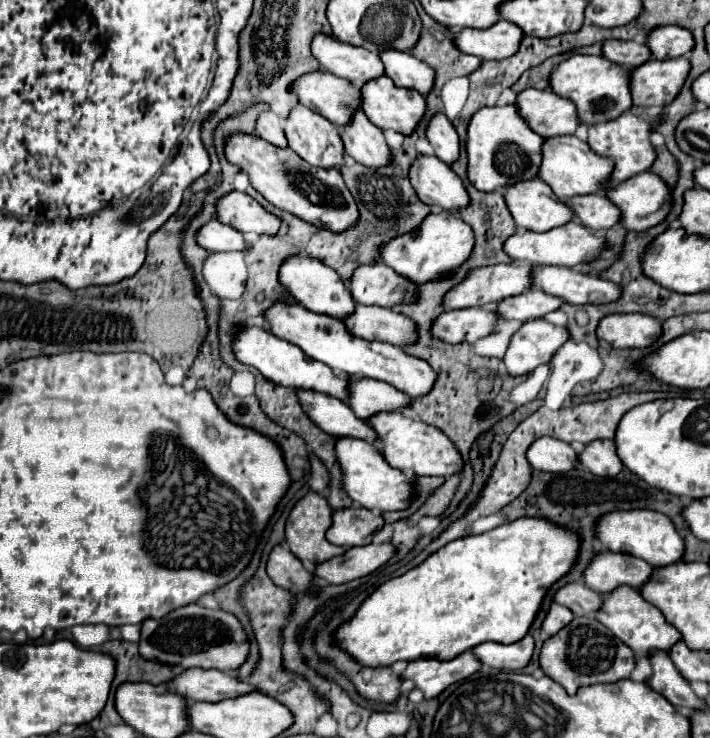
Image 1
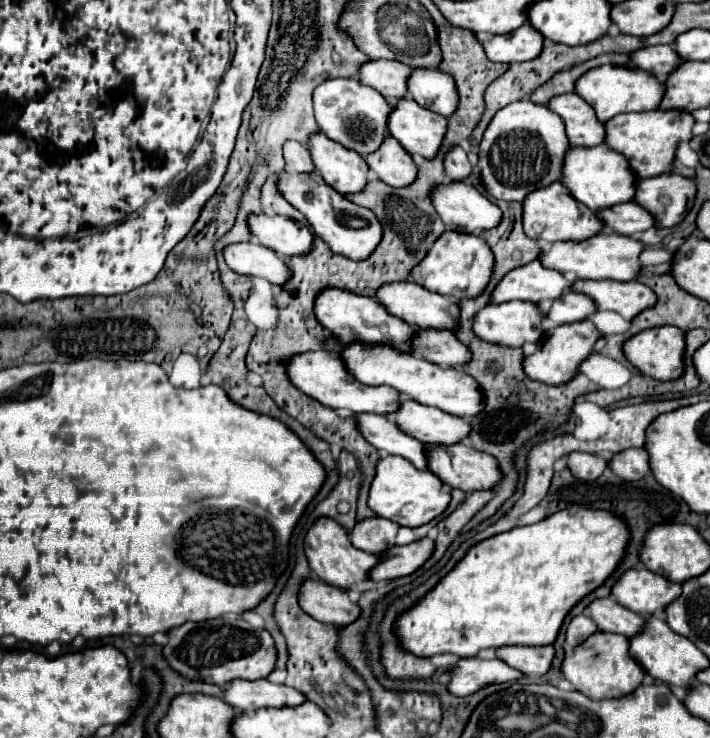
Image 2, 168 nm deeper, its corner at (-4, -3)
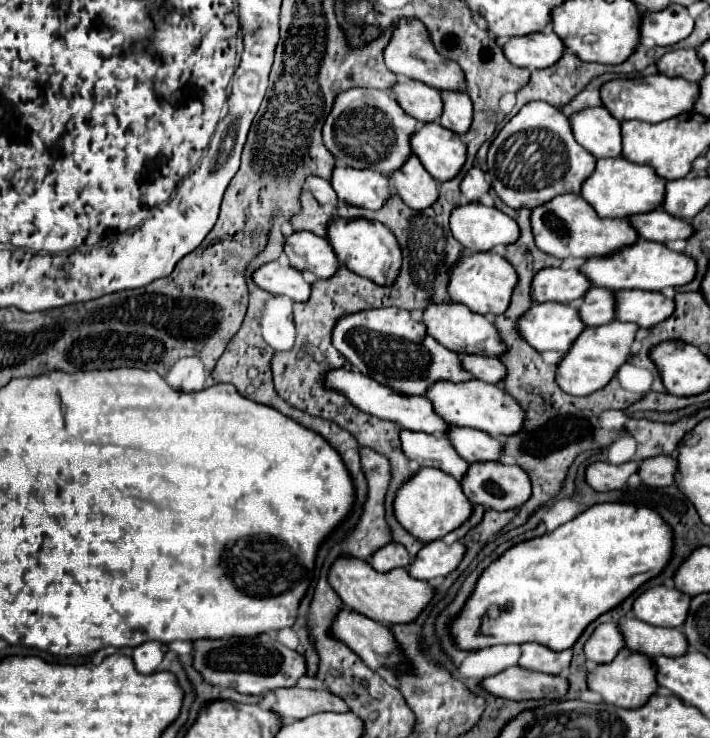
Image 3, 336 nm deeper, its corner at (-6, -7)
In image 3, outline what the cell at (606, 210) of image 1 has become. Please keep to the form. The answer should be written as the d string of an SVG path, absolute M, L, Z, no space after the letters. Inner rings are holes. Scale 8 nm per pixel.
M661 209L631 215L631 217L627 217L627 221L639 233L641 239L657 241L657 243L663 243L665 239L687 239L693 233L689 223L685 223Z

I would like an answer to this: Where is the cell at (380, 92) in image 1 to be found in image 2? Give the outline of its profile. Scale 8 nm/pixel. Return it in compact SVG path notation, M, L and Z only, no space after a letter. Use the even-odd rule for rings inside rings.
M405 97L397 101L397 107L389 117L389 129L411 155L435 159L447 133L447 119Z

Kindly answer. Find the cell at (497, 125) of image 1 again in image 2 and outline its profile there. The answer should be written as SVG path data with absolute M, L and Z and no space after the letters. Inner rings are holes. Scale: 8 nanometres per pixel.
M523 99L497 111L479 145L477 167L489 195L503 201L523 201L531 191L561 179L561 167L569 147L563 119L545 105Z

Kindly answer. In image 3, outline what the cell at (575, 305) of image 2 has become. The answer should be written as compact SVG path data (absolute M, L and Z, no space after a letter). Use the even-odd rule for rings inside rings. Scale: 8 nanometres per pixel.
M591 286L579 303L579 317L587 327L613 321L613 293Z

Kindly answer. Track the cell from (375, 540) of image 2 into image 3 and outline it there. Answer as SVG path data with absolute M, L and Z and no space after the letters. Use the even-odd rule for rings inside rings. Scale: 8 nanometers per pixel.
M391 541L385 547L379 547L369 557L369 565L375 567L377 571L389 571L393 567L409 567L409 563L411 563L411 557L407 549L397 541Z

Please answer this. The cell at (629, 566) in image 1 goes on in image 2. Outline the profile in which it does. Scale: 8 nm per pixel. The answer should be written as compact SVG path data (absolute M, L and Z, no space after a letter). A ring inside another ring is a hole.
M647 569L627 571L613 587L613 597L627 609L649 617L681 595L681 585Z

